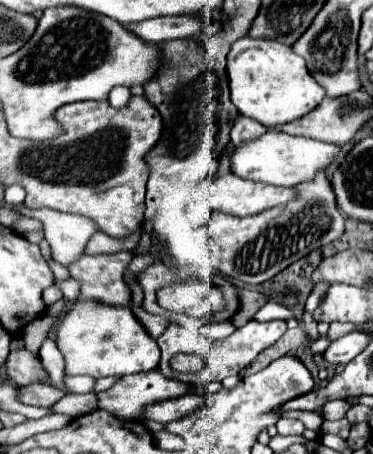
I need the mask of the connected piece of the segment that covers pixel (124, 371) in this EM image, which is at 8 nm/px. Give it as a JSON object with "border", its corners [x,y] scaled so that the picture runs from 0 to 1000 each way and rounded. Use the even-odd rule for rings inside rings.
{"border":[[[185,612],[180,621],[142,617],[142,626],[158,630],[174,661],[196,661],[185,665],[180,687],[164,696],[147,727],[147,753],[174,789],[180,828],[340,828],[357,819],[399,819],[421,811],[432,784],[421,749],[399,740],[346,674],[298,674],[206,656],[212,621],[201,612]]]}

